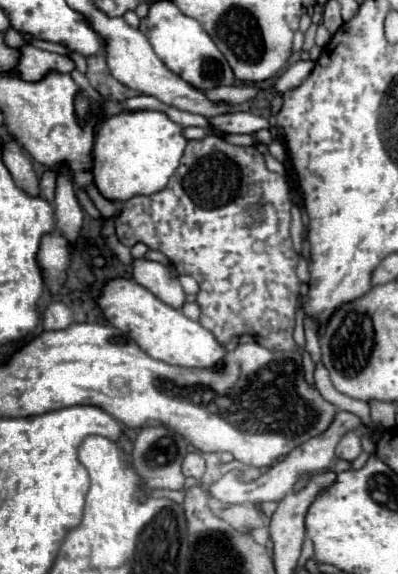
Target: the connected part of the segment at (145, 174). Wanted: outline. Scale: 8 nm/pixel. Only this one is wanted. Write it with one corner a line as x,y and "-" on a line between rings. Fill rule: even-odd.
135,111
135,113
119,113
111,115
97,133
93,145
93,183
97,191
109,201
127,201
137,195
153,195
159,193
169,177
175,173
181,153
187,145
187,139
181,135
181,125
173,123
165,113
159,111

